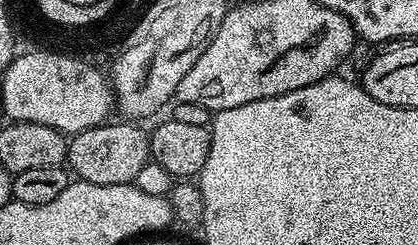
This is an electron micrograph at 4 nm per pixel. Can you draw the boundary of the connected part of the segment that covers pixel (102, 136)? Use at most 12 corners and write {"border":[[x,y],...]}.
{"border":[[137,123],[96,125],[68,138],[74,178],[136,182],[151,159]]}

